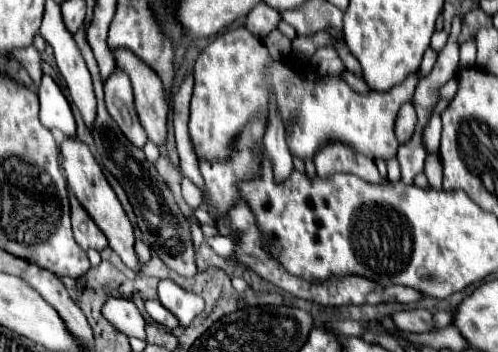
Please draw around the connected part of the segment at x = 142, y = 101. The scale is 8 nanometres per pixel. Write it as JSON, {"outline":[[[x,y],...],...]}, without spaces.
{"outline":[[[118,48],[114,54],[116,66],[122,68],[130,80],[132,80],[132,88],[134,88],[134,100],[136,100],[136,112],[140,118],[140,124],[144,126],[148,138],[156,144],[156,146],[166,146],[166,138],[168,138],[168,114],[170,114],[170,104],[166,98],[166,88],[160,80],[160,76],[156,76],[156,72],[152,72],[152,68],[148,68],[148,64],[144,64],[144,60],[140,60],[132,50],[128,48]]]}

